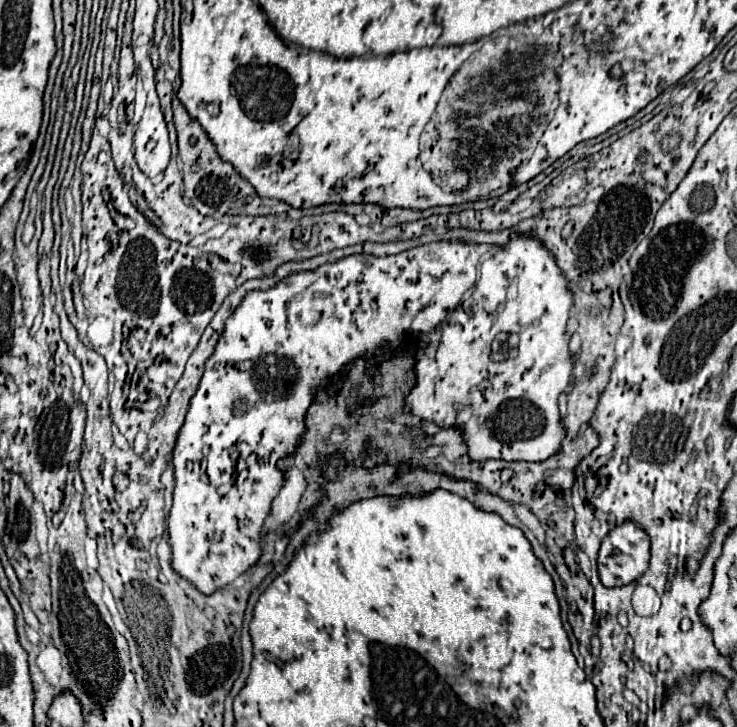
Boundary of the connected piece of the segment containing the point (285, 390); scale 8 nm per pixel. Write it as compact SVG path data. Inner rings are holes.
M512 232L510 240L502 246L494 244L474 244L474 242L430 242L422 244L410 250L404 250L394 256L372 256L372 254L350 254L336 262L328 262L318 266L314 272L298 272L290 274L284 280L280 280L276 286L268 290L250 290L244 300L238 304L236 312L224 322L224 332L220 334L220 340L216 342L216 348L212 356L208 358L206 370L202 374L202 380L198 384L196 394L190 400L186 420L180 428L180 436L176 440L176 448L172 450L170 466L174 468L174 492L172 492L172 508L168 512L168 534L170 534L170 546L172 546L172 570L188 580L192 586L196 586L204 594L212 594L230 582L234 582L240 574L244 574L260 556L262 550L262 524L266 514L270 512L272 500L278 496L278 490L284 484L284 472L276 468L276 462L282 456L288 456L294 452L296 446L300 446L300 436L304 432L304 414L316 394L316 386L324 384L330 374L344 368L350 360L356 356L382 360L386 356L388 348L396 348L406 338L412 342L412 350L416 350L418 364L416 364L416 388L408 396L410 412L416 418L432 420L442 428L450 428L460 424L464 428L466 444L468 444L468 456L472 460L488 460L488 458L500 458L500 460L524 460L524 462L542 462L550 456L556 456L560 452L560 444L566 436L564 424L558 410L558 398L566 392L566 388L572 384L572 370L576 364L576 356L568 350L570 344L570 332L568 332L568 316L574 306L572 288L566 280L566 276L560 272L556 264L556 256L544 248L544 244L534 236L534 232ZM240 444L246 446L250 452L240 452Z

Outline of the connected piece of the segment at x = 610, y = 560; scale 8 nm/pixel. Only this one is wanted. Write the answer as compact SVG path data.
M626 520L624 524L616 526L608 536L602 540L600 552L598 552L598 574L604 586L626 586L634 580L638 580L646 570L650 562L650 540L644 528L640 528L636 522Z

